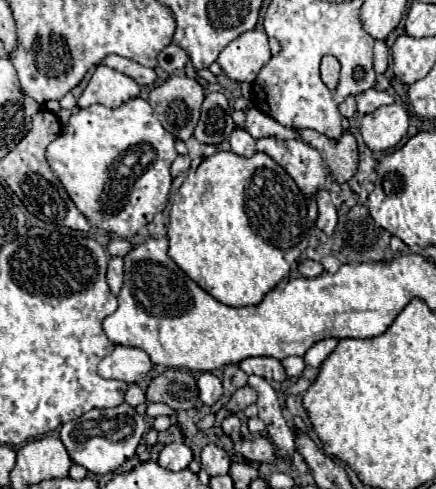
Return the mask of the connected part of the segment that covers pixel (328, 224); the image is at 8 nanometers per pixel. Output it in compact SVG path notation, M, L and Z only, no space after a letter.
M318 191L316 195L316 203L318 203L318 221L316 221L316 227L322 229L328 237L334 233L336 229L336 223L338 223L338 213L336 213L336 207L334 203L330 201L330 195L328 191Z

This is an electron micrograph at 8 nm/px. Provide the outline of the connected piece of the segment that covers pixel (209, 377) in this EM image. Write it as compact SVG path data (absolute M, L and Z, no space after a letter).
M202 373L198 377L198 389L200 389L200 399L206 405L214 405L222 397L222 381L214 373Z

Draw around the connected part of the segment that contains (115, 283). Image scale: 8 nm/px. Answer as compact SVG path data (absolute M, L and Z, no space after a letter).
M112 257L110 263L108 263L108 285L110 285L110 291L116 295L122 287L122 281L124 281L124 257Z

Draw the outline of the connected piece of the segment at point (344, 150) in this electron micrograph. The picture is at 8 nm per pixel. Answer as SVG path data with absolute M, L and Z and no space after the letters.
M304 129L304 131L300 131L300 137L302 137L302 141L316 147L324 155L328 171L332 173L332 177L338 183L348 181L356 173L358 147L356 147L356 139L350 131L344 132L340 139L328 139L326 135L322 135L318 131Z

